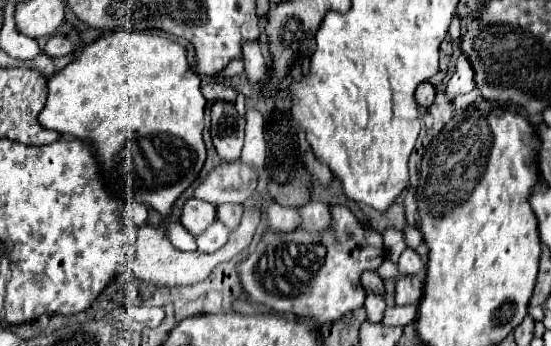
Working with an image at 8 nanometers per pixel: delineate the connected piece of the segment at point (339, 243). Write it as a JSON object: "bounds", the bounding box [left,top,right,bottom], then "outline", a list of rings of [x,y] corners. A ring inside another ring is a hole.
{"bounds":[239,205,385,323],"outline":[[[335,205],[335,219],[333,225],[319,233],[311,235],[305,231],[291,231],[291,233],[265,233],[259,241],[257,249],[239,263],[239,277],[243,283],[243,291],[247,291],[249,299],[261,305],[271,307],[277,313],[293,313],[297,317],[313,317],[317,323],[333,323],[347,313],[365,305],[365,289],[359,283],[363,271],[377,271],[379,265],[385,261],[383,253],[383,237],[373,229],[363,229],[357,217],[343,205]]]}

